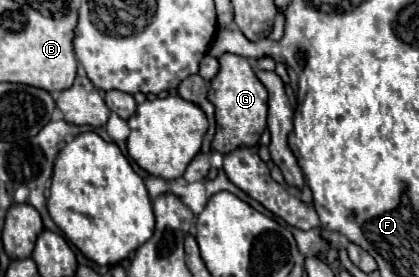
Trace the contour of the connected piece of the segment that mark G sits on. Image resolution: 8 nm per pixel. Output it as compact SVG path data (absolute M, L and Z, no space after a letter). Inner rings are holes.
M224 54L220 58L218 74L208 82L208 100L214 104L216 114L216 134L212 148L228 154L240 146L254 146L266 128L268 116L268 92L264 84L256 78L250 62L242 56Z

